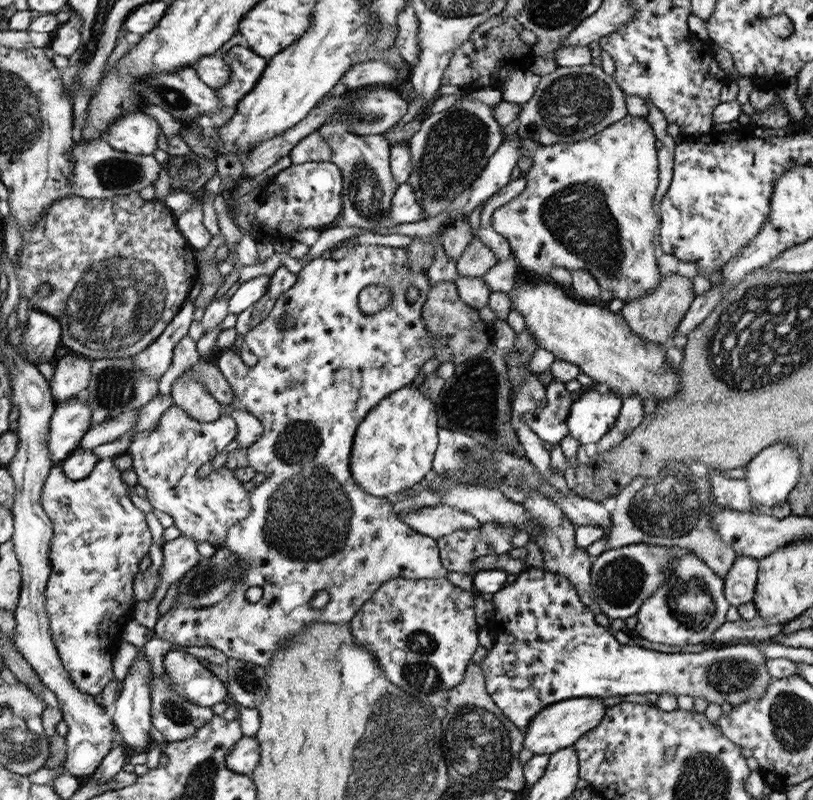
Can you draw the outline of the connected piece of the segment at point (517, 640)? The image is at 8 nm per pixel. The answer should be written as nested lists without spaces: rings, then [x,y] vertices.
[[[527,568],[518,577],[497,593],[491,600],[493,608],[502,615],[502,632],[496,634],[493,647],[481,662],[486,677],[487,692],[503,713],[521,731],[525,731],[543,708],[561,700],[628,694],[688,694],[694,698],[704,698],[712,704],[729,702],[733,707],[751,698],[762,698],[773,677],[767,669],[767,658],[758,648],[748,642],[734,645],[719,645],[698,653],[663,653],[649,650],[636,644],[620,644],[610,628],[596,624],[595,615],[580,602],[572,583],[542,568]]]

